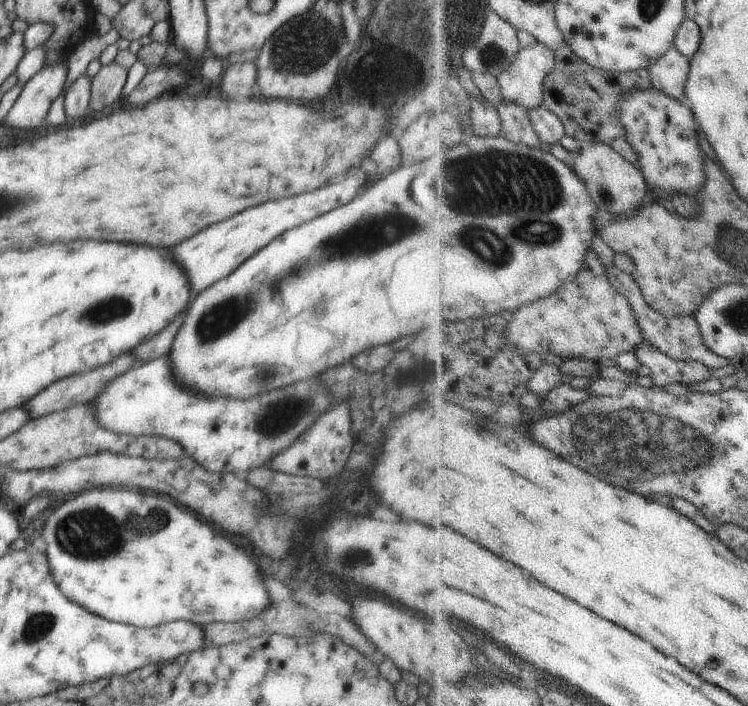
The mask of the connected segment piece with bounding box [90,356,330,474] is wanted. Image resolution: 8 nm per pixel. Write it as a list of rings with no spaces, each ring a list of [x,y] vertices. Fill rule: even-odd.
[[[168,356],[136,364],[134,367],[114,378],[106,388],[90,402],[94,404],[96,420],[102,428],[114,431],[119,435],[132,435],[133,437],[158,436],[168,438],[172,442],[180,442],[184,455],[194,458],[197,462],[210,470],[210,472],[246,472],[252,468],[260,468],[266,464],[274,454],[284,452],[296,438],[300,438],[320,415],[326,413],[330,396],[324,384],[320,382],[296,382],[294,386],[286,386],[282,390],[272,390],[260,394],[258,398],[238,400],[235,398],[210,398],[204,394],[196,394],[194,390],[186,390],[180,386],[172,372],[172,362]]]

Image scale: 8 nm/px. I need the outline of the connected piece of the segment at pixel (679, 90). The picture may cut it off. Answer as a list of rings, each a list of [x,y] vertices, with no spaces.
[[[674,45],[665,57],[660,58],[651,67],[653,86],[670,94],[670,98],[678,98],[680,102],[689,103],[687,85],[692,69],[692,60],[686,58],[682,51]]]

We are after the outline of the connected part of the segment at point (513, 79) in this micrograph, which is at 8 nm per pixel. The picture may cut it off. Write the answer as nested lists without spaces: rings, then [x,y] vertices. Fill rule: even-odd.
[[[539,42],[536,46],[524,48],[518,54],[514,64],[499,76],[500,86],[504,92],[505,102],[518,102],[524,108],[537,109],[545,106],[545,82],[558,64],[557,51],[546,43]]]

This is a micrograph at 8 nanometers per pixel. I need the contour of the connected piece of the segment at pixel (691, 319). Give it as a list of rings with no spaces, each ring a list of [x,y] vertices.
[[[615,264],[609,268],[609,277],[614,283],[614,286],[633,303],[634,310],[637,311],[638,322],[641,323],[644,338],[646,338],[646,341],[649,343],[652,343],[655,348],[662,350],[664,354],[676,360],[700,360],[700,362],[708,364],[708,366],[714,370],[717,368],[726,368],[728,364],[732,364],[732,360],[728,360],[728,358],[724,358],[724,356],[721,356],[718,352],[714,352],[714,350],[706,344],[706,338],[704,338],[704,334],[702,334],[702,330],[700,330],[698,318],[696,318],[695,315],[668,318],[665,314],[658,312],[648,304],[642,287],[638,284],[635,275],[628,274]]]

